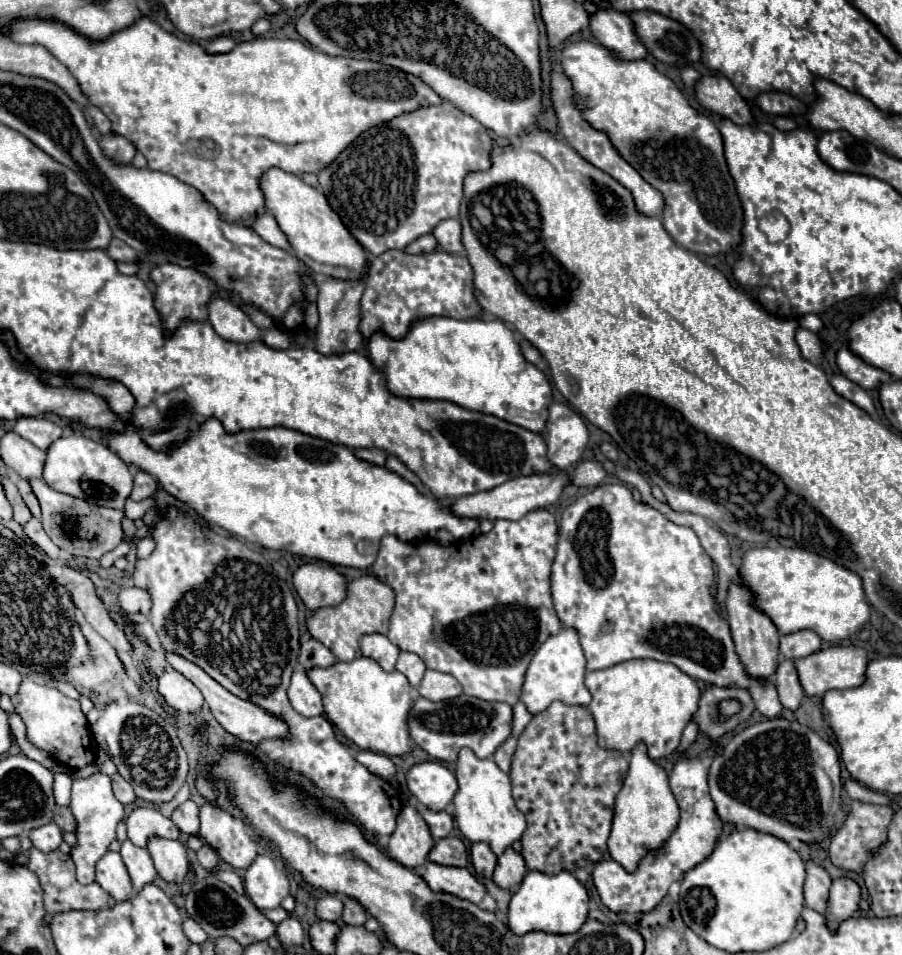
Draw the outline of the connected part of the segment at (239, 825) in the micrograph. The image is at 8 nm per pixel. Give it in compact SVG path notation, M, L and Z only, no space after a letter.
M212 803L200 807L200 835L234 869L246 869L256 857L256 841L250 827Z

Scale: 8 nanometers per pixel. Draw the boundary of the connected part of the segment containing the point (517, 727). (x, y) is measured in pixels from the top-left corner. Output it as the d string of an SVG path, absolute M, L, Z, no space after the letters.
M520 701L512 707L512 711L514 711L514 715L512 715L512 735L520 737L520 733L524 731L524 727L530 723L532 715L528 715L524 703L520 703Z

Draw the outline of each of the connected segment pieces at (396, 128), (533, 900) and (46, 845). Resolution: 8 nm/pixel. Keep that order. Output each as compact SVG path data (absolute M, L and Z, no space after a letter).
M442 101L440 105L420 107L370 127L350 143L332 165L318 173L318 181L330 207L340 215L360 245L372 255L380 255L388 249L404 249L420 235L430 233L442 219L458 217L462 181L470 171L490 167L490 151L492 139L486 133L486 127L472 115L456 109L452 103Z
M530 871L518 891L512 895L508 909L508 927L516 935L526 935L530 931L542 931L550 935L570 935L576 933L588 919L588 893L584 885L568 871L558 875L544 875Z
M50 823L48 827L38 827L36 831L30 831L30 841L38 851L52 853L60 847L64 839L62 839L60 827L56 827L56 823Z

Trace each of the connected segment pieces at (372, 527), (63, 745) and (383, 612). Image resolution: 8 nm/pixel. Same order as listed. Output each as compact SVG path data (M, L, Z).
M74 373L70 375L70 385L102 397L108 409L122 421L124 431L104 431L104 435L108 449L118 453L118 457L126 465L136 465L142 471L150 473L164 491L188 505L208 523L218 525L230 535L256 543L264 549L284 549L294 555L316 557L332 565L366 569L376 561L380 539L390 533L404 541L434 539L436 531L442 527L448 529L456 541L476 537L480 533L480 521L454 517L448 507L432 495L418 493L412 483L404 481L392 471L386 471L384 467L376 467L356 459L348 447L334 445L286 427L228 433L216 417L210 417L202 425L198 425L192 435L182 443L170 445L168 451L156 451L148 447L146 441L140 437L140 429L132 421L136 401L120 381Z
M22 681L18 693L12 697L12 703L14 709L20 713L22 721L26 723L26 737L34 747L48 751L58 763L64 763L70 769L80 769L84 765L94 763L88 721L80 711L78 701L68 699L54 687L38 685L34 681Z
M362 575L348 583L346 599L336 607L326 607L308 615L306 625L314 639L324 643L338 661L352 661L358 653L358 641L366 633L388 633L388 619L394 607L394 591L388 583L374 575Z

